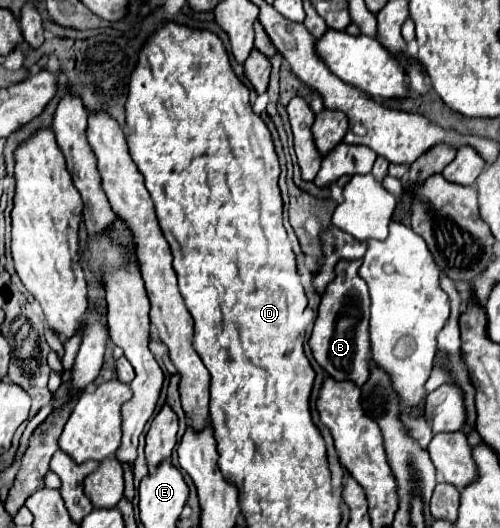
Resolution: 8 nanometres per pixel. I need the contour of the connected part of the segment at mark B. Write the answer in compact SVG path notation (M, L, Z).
M341 260L335 268L337 276L327 286L321 298L319 314L309 338L309 346L317 364L333 380L349 380L359 388L369 378L369 342L367 342L367 318L369 318L369 290L365 280L359 276L361 260L345 262Z

